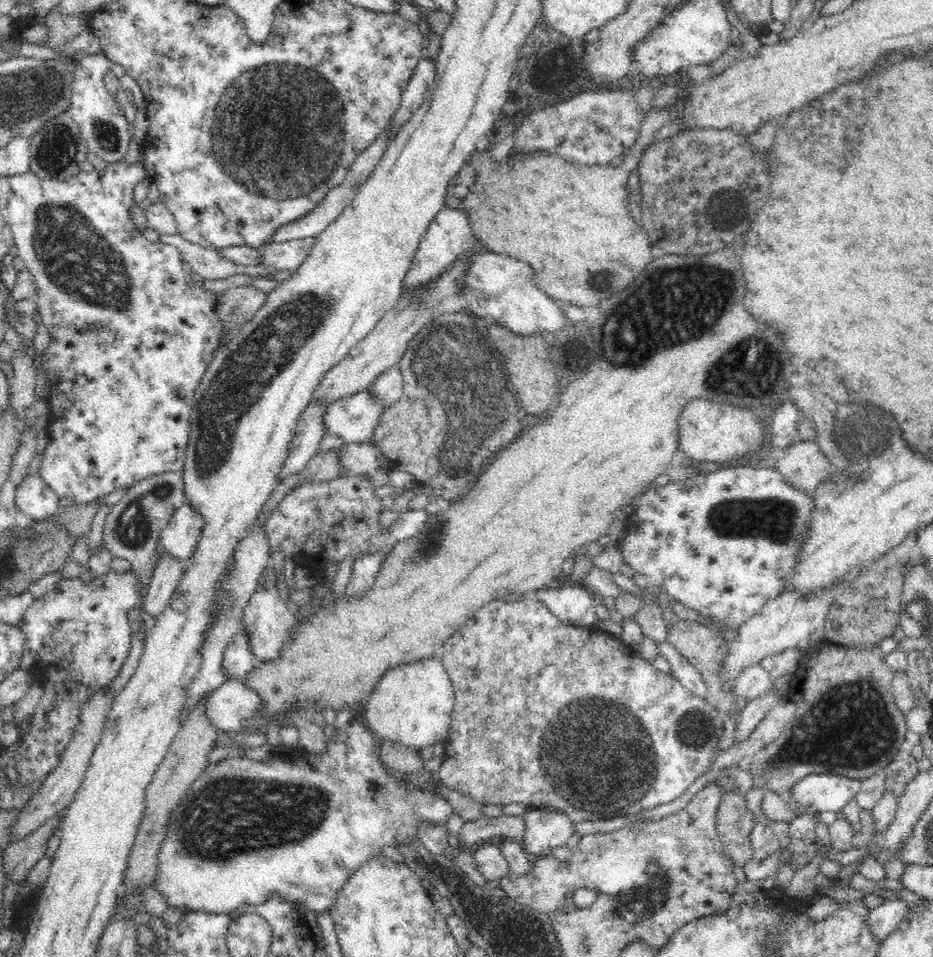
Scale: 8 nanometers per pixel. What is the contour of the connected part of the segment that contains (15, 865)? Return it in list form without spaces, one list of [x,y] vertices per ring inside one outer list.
[[[63,812],[49,818],[40,828],[29,832],[20,840],[10,842],[3,852],[3,869],[7,879],[19,885],[26,880],[30,869],[44,858],[48,848],[48,838],[54,835]]]

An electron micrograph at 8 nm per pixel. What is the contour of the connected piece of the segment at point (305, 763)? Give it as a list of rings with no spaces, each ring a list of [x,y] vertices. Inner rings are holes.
[[[353,718],[346,726],[334,730],[332,738],[327,739],[327,749],[323,753],[296,752],[296,756],[280,756],[280,760],[253,760],[241,755],[210,763],[204,773],[188,788],[188,792],[180,800],[180,806],[174,808],[158,854],[158,870],[154,883],[158,891],[166,897],[169,908],[176,908],[183,914],[190,911],[222,914],[229,913],[232,909],[244,910],[253,905],[264,904],[272,896],[278,895],[290,902],[304,904],[308,910],[321,913],[333,905],[340,890],[360,864],[376,854],[381,854],[384,846],[396,847],[408,840],[419,840],[417,832],[420,822],[444,825],[452,816],[452,805],[436,792],[435,781],[431,780],[420,789],[406,786],[402,781],[402,775],[387,770],[381,761],[380,742],[362,718]],[[274,782],[278,782],[280,786],[278,792],[268,792],[264,784]]]

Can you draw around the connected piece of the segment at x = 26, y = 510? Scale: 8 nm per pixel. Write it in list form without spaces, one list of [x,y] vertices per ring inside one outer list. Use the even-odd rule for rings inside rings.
[[[39,474],[24,477],[17,487],[15,504],[24,519],[36,522],[48,520],[60,510],[58,496],[44,483]]]

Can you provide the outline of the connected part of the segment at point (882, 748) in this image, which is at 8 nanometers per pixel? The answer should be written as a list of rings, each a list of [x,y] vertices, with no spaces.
[[[821,640],[818,643],[809,645],[806,652],[803,653],[803,659],[801,660],[800,666],[794,673],[794,676],[789,677],[786,683],[789,687],[788,695],[790,699],[796,701],[798,705],[797,711],[795,712],[792,722],[788,724],[788,728],[774,740],[765,746],[756,756],[752,762],[751,768],[748,772],[753,776],[753,787],[763,787],[767,790],[772,790],[782,797],[782,800],[789,798],[789,791],[793,788],[798,781],[802,780],[805,776],[810,774],[836,774],[850,778],[856,778],[865,780],[870,778],[876,771],[884,770],[890,762],[892,757],[896,756],[896,753],[903,747],[906,746],[905,734],[907,732],[907,724],[905,721],[905,714],[898,710],[896,703],[894,702],[894,695],[892,690],[893,676],[895,672],[890,668],[889,664],[886,664],[883,660],[884,654],[880,651],[880,646],[868,647],[865,649],[858,649],[858,647],[844,647],[829,642],[828,640]]]

